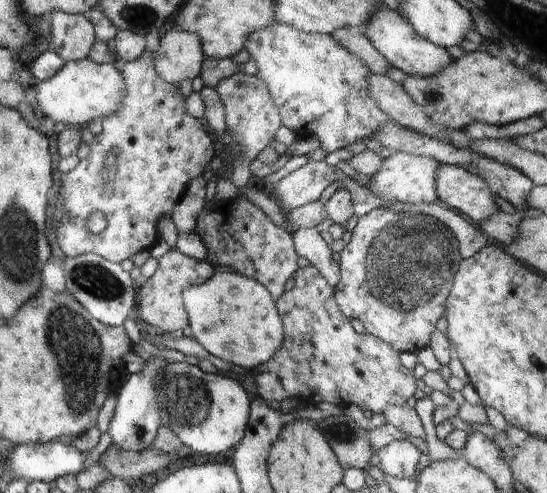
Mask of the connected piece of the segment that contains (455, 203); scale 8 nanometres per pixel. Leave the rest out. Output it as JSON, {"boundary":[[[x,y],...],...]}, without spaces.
{"boundary":[[[443,164],[439,169],[438,195],[441,202],[468,214],[473,222],[487,221],[502,212],[487,181],[461,165]]]}

